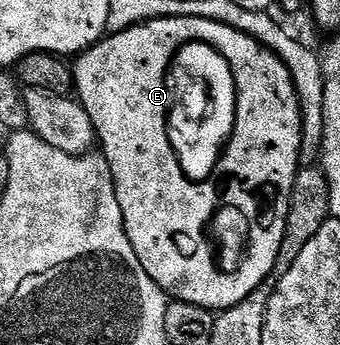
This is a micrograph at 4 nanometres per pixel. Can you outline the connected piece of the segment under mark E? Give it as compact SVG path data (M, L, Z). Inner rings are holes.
M156 17L152 21L132 25L120 33L105 36L91 49L79 54L74 61L74 93L86 115L90 115L90 123L94 123L99 148L108 160L114 191L118 195L118 207L122 207L126 235L138 255L138 263L146 267L146 275L150 275L150 279L154 279L154 283L158 283L158 287L169 298L194 303L203 309L223 311L248 300L257 287L269 280L268 276L282 254L290 195L294 179L302 168L300 100L290 71L282 59L258 43L258 39L229 25L201 17Z

